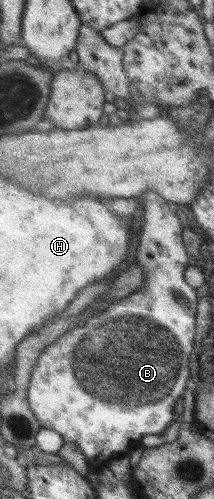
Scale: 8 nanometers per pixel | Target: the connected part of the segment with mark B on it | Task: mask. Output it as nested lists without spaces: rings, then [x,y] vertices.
[[[146,190],[141,193],[143,204],[139,209],[142,213],[142,229],[140,229],[140,241],[136,249],[136,263],[135,266],[143,269],[144,279],[141,281],[140,287],[135,289],[130,295],[119,298],[115,304],[106,308],[103,312],[98,313],[97,316],[88,319],[84,325],[74,327],[74,329],[62,334],[56,338],[54,343],[47,345],[44,351],[38,356],[36,365],[32,370],[28,385],[27,385],[27,400],[29,401],[30,409],[40,422],[42,429],[50,429],[60,433],[64,443],[74,443],[82,455],[86,457],[88,465],[94,468],[99,468],[106,465],[108,461],[116,458],[116,455],[128,454],[128,441],[134,445],[142,439],[142,435],[163,435],[166,427],[170,425],[170,421],[174,419],[174,401],[180,399],[180,395],[184,393],[186,381],[188,381],[188,357],[192,353],[192,343],[194,339],[194,325],[196,325],[196,305],[198,305],[198,297],[196,291],[184,281],[184,269],[188,267],[187,251],[184,251],[185,243],[182,243],[182,225],[178,221],[178,217],[170,211],[170,207],[164,203],[164,198],[154,190]]]

